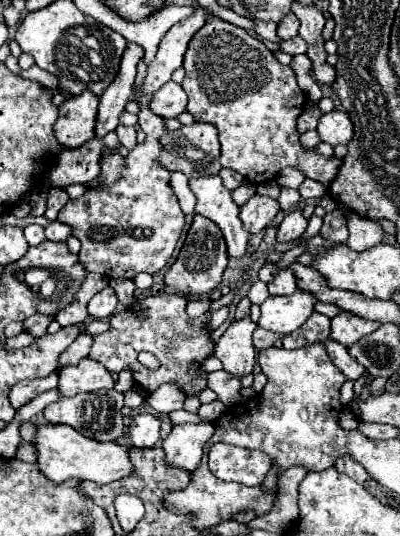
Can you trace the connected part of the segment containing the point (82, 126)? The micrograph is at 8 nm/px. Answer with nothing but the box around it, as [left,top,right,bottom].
[53,93,99,149]

